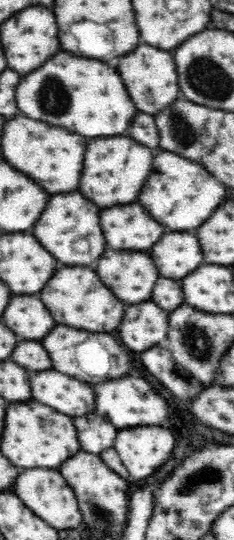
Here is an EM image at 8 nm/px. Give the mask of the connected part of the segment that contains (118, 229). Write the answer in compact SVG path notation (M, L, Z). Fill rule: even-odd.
M119 205L101 211L101 229L111 249L129 249L129 251L147 251L151 249L165 227L155 223L141 205Z

